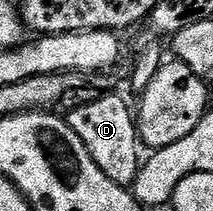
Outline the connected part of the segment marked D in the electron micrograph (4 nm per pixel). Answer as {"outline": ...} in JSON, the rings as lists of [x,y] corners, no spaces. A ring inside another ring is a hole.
{"outline":[[[102,94],[98,99],[79,103],[68,115],[68,123],[72,131],[84,142],[88,154],[92,154],[92,162],[112,178],[121,188],[130,188],[138,178],[140,159],[140,137],[135,113],[115,94]]]}

